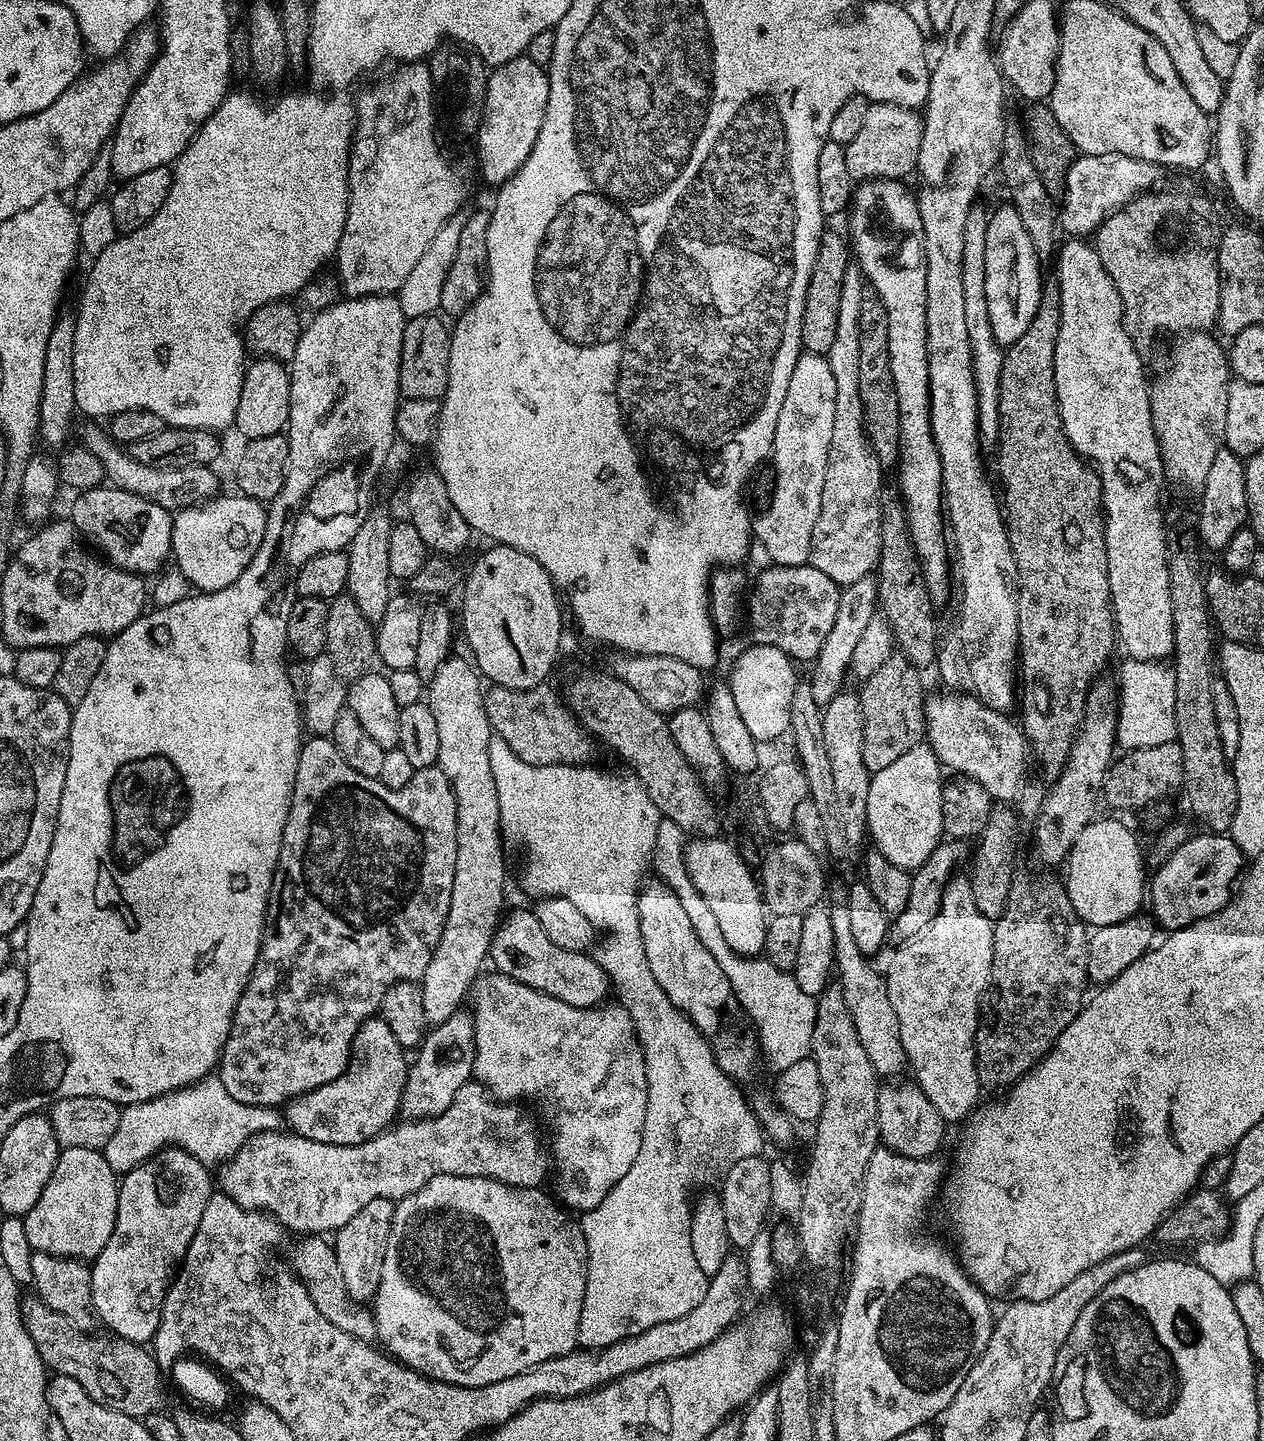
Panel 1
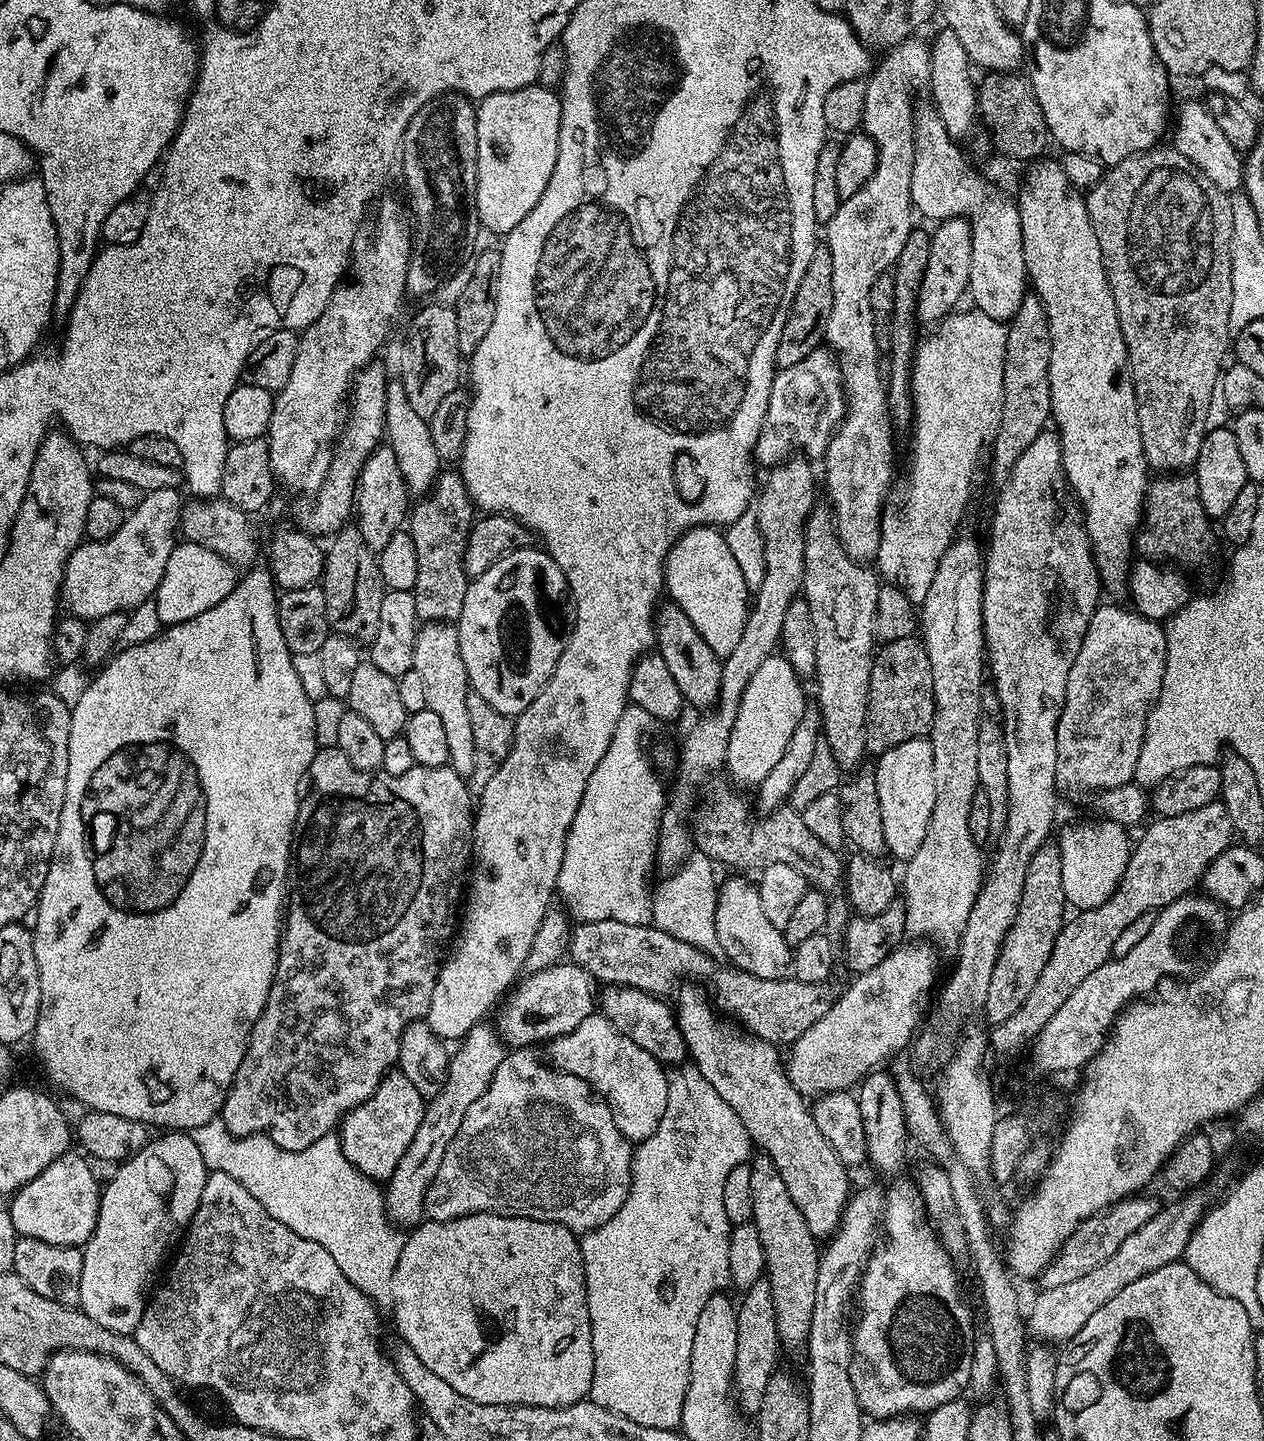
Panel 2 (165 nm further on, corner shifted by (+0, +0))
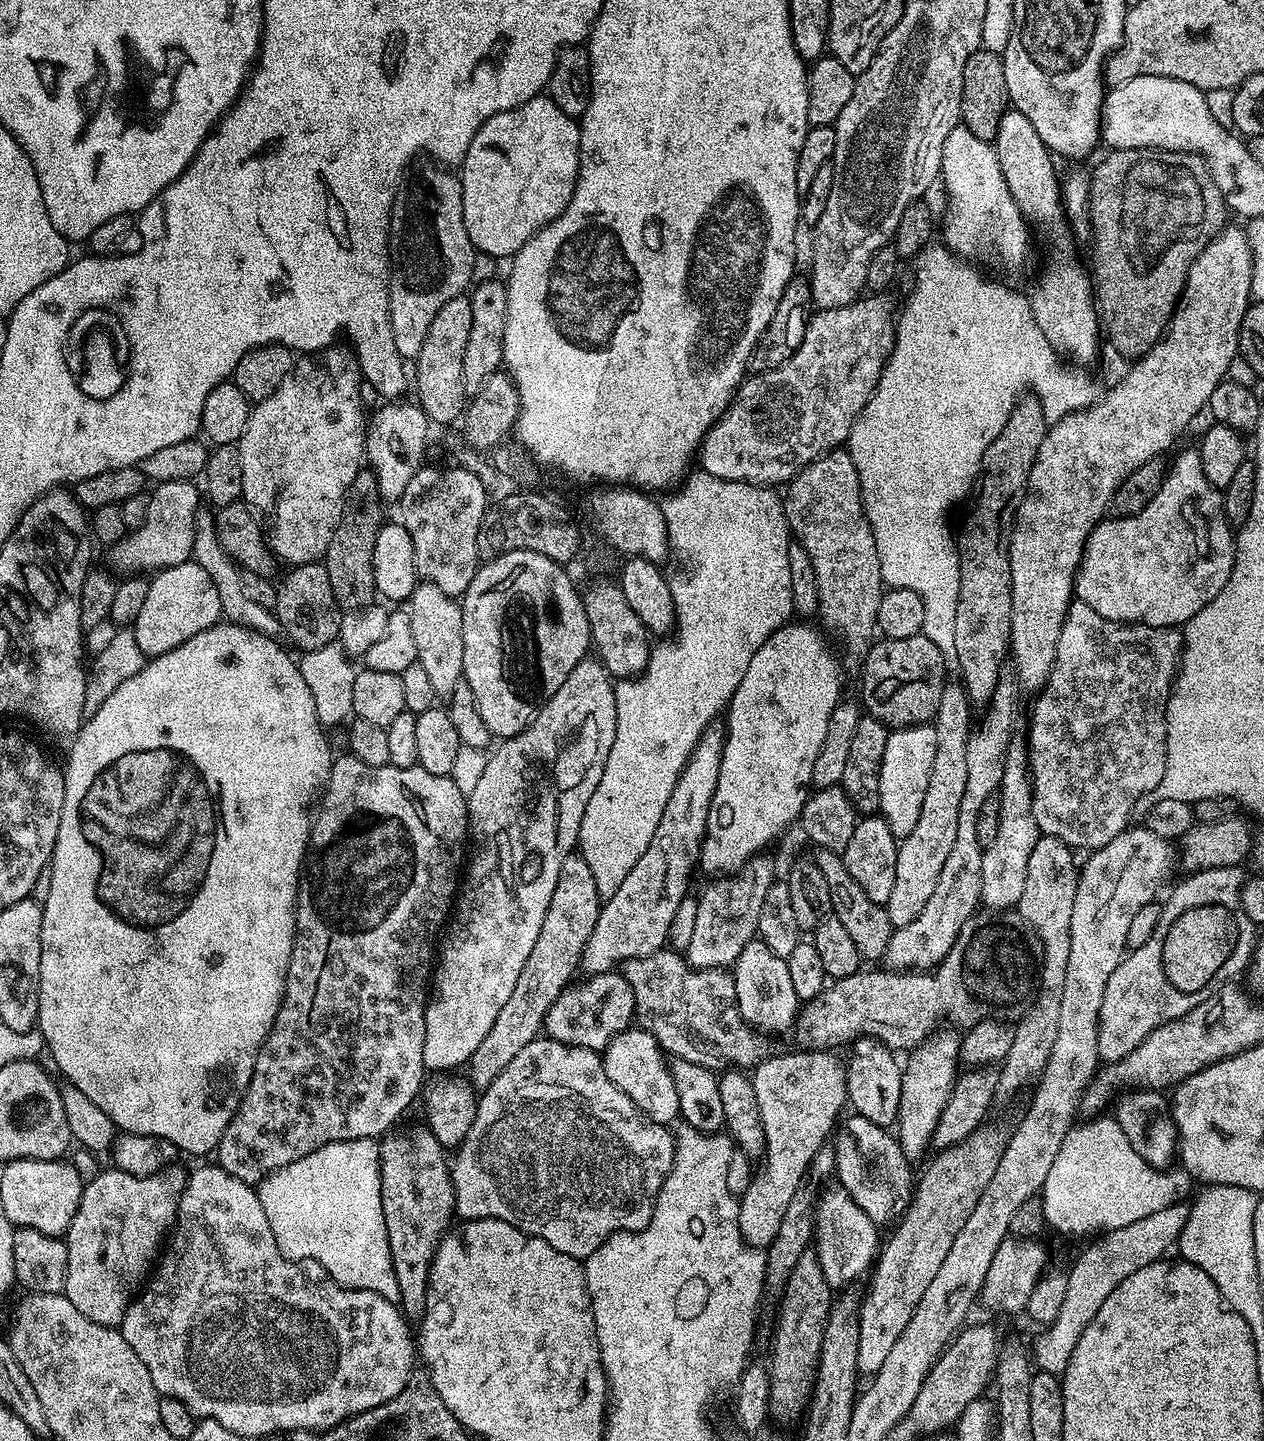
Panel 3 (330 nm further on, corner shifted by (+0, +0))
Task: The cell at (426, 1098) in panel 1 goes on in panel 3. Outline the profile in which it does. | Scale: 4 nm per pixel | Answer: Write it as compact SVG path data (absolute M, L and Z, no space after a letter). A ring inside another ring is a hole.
M616 970L598 972L584 979L588 980L573 983L561 992L544 1016L543 1031L547 1039L603 1053L608 1043L633 1023L636 1015L634 990L630 990L630 982Z

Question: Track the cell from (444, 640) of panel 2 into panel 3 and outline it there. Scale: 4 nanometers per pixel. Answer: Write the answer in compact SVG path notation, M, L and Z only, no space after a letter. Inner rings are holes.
M427 582L417 583L412 595L406 601L410 626L414 629L416 663L422 665L437 697L447 698L454 694L454 686L464 674L462 662L462 610L461 601L454 596L442 594L438 586Z

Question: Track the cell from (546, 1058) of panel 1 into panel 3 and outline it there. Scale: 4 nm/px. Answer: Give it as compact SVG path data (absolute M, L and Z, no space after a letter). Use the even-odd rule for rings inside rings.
M630 1026L624 1032L619 1032L604 1049L602 1059L610 1082L614 1082L622 1094L632 1099L640 1115L653 1124L665 1126L671 1125L671 1120L679 1117L678 1090L674 1090L674 1078L666 1063L665 1053L648 1031L639 1026Z

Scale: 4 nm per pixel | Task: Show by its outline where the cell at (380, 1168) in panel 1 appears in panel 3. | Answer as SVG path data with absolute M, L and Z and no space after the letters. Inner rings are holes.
M534 1039L526 1046L522 1046L522 1050L514 1054L510 1066L499 1072L494 1082L490 1082L490 1086L479 1093L474 1122L459 1148L455 1149L454 1159L450 1164L452 1187L456 1190L455 1215L464 1222L486 1218L510 1222L510 1226L531 1236L542 1238L550 1242L554 1250L562 1250L562 1254L570 1254L575 1260L583 1262L616 1232L641 1232L652 1221L656 1199L674 1162L676 1141L673 1133L668 1131L665 1125L653 1124L651 1120L640 1115L632 1099L622 1094L622 1090L618 1090L614 1082L610 1082L601 1053L582 1046L563 1044L557 1040Z

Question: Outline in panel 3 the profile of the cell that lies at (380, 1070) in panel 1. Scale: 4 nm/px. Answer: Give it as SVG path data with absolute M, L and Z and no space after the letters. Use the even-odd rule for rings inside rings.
M421 1130L412 1137L392 1135L379 1141L382 1218L386 1218L394 1278L398 1278L398 1307L409 1321L416 1322L424 1314L428 1274L436 1248L454 1220L456 1190L452 1187L449 1157L444 1157L446 1149L432 1132Z

